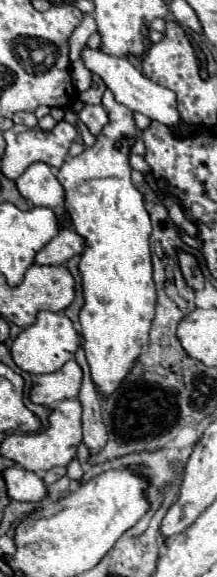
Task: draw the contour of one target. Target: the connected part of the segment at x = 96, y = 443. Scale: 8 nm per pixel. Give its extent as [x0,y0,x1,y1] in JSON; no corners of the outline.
[75,346,107,452]

